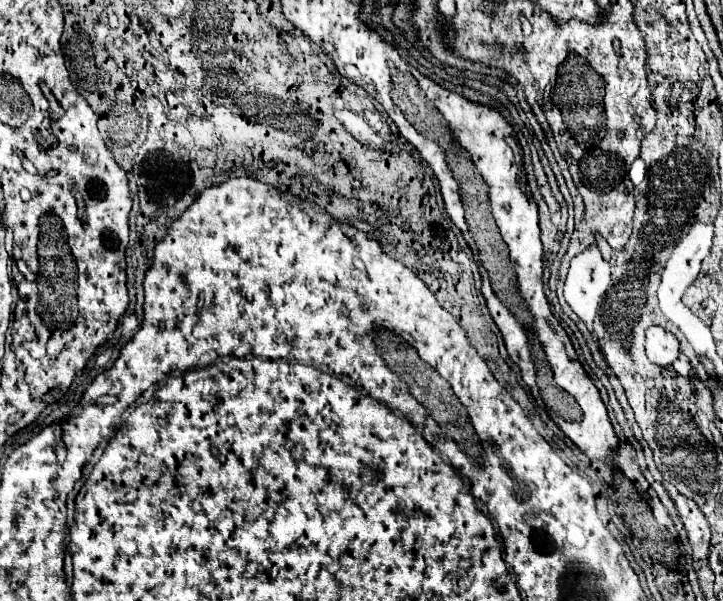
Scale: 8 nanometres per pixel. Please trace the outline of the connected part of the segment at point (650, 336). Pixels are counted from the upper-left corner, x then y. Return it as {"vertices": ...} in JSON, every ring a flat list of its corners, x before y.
{"vertices":[[650,326,646,330,646,354,654,364,670,366,678,358,678,338,660,326]]}

